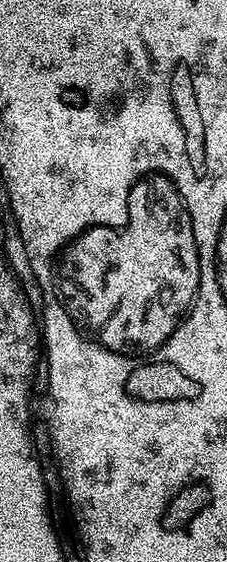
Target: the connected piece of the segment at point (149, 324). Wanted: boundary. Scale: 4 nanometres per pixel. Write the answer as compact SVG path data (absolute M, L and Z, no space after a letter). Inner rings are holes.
M154 175L143 177L132 187L125 225L93 225L91 229L85 229L62 250L56 265L56 285L67 310L83 326L87 325L85 328L93 334L99 345L114 353L131 355L149 355L173 335L174 328L180 324L194 303L199 279L200 259L196 235L192 231L186 202L177 189L171 187L169 177ZM158 185L166 190L163 191L162 202L158 205L158 217L154 217Z

